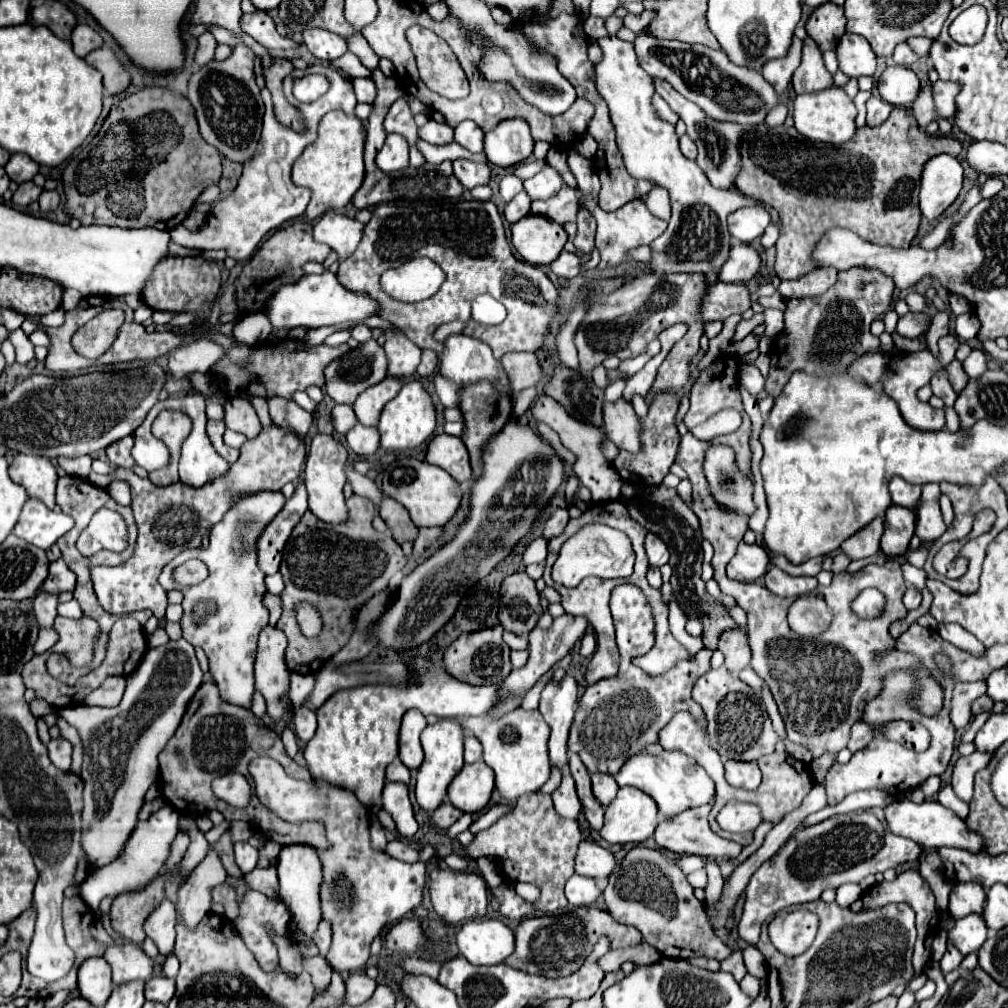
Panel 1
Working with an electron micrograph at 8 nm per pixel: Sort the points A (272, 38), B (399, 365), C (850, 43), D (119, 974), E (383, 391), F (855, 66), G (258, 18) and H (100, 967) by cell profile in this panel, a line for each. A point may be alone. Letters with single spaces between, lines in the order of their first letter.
A G
B
C F
D
E
H

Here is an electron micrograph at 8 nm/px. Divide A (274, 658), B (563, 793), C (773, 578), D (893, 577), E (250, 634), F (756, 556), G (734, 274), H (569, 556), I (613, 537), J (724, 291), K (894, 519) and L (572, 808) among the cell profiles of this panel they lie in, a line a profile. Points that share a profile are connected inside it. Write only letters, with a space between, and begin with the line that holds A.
A
B L
C
D
E
F
G
H I
J
K

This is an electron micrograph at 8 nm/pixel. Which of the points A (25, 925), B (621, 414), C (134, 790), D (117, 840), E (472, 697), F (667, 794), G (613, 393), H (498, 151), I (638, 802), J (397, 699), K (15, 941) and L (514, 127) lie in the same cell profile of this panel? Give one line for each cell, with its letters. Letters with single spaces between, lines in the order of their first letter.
A K
B
C D
E J
F
G
H L
I

